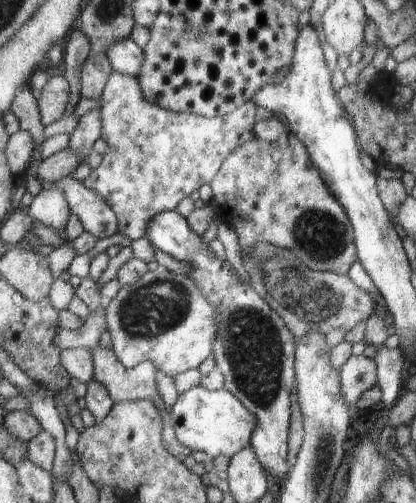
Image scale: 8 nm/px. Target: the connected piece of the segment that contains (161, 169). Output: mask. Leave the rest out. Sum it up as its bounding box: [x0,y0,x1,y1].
[81,72,256,240]

